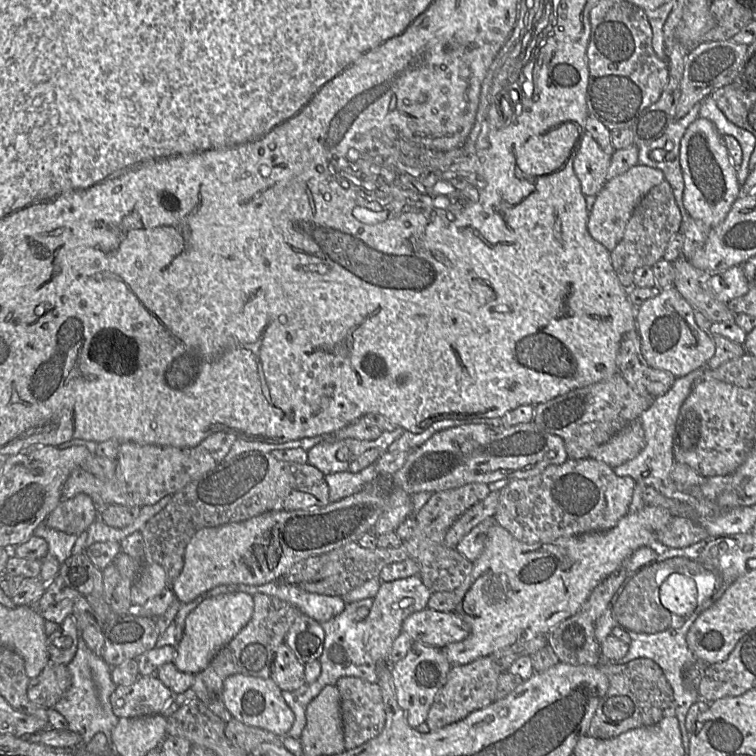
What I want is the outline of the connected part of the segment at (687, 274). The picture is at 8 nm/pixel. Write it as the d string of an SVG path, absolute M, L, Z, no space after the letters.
M684 258L673 263L675 277L673 287L695 311L700 311L713 322L734 321L735 314L725 302L719 301L709 286L712 273L695 268Z

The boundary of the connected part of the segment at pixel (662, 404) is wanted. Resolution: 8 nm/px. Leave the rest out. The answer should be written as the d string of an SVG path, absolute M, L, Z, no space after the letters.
M698 368L688 375L676 378L669 391L660 397L654 398L652 404L639 417L645 434L645 447L634 459L614 468L615 473L620 477L629 476L638 485L646 485L655 488L665 497L679 501L691 499L691 495L679 491L677 485L671 478L671 471L675 463L673 455L673 435L680 408L689 396L695 384L704 378L707 368Z

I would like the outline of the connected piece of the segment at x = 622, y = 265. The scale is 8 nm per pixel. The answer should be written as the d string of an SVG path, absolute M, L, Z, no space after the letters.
M663 181L651 189L634 209L622 239L610 252L613 269L620 283L626 288L633 287L633 272L640 267L653 266L662 260L671 238L680 231L682 215L673 195L671 186Z

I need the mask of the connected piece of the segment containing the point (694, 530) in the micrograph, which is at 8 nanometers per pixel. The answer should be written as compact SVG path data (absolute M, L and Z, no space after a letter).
M673 516L659 535L659 543L668 548L685 548L707 539L707 530L698 522L681 516Z

